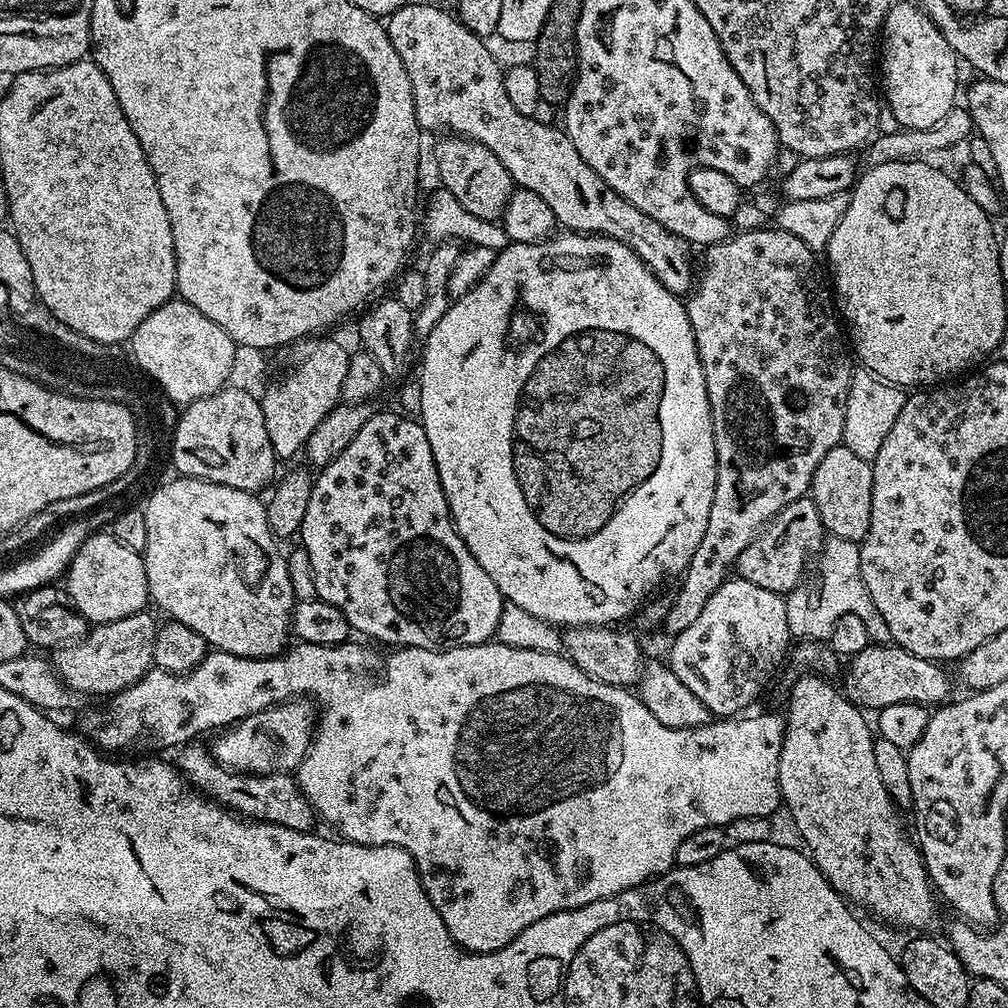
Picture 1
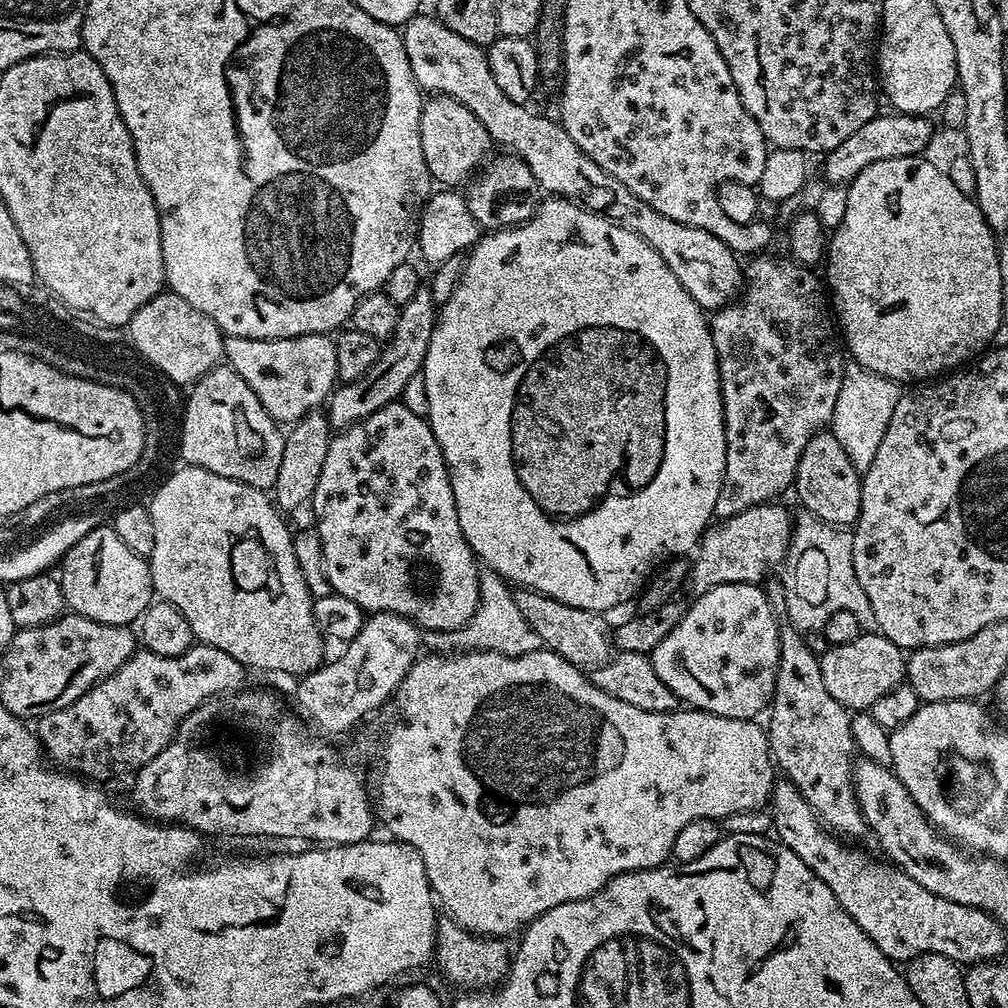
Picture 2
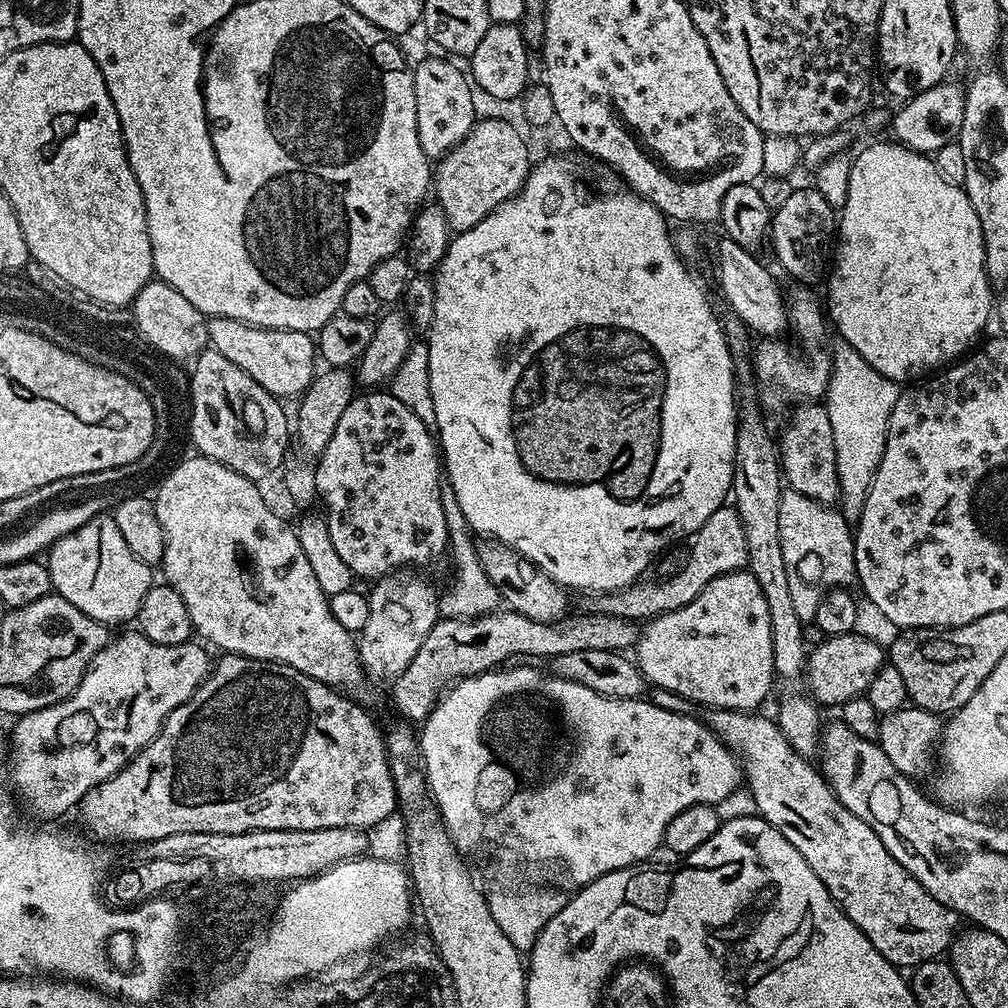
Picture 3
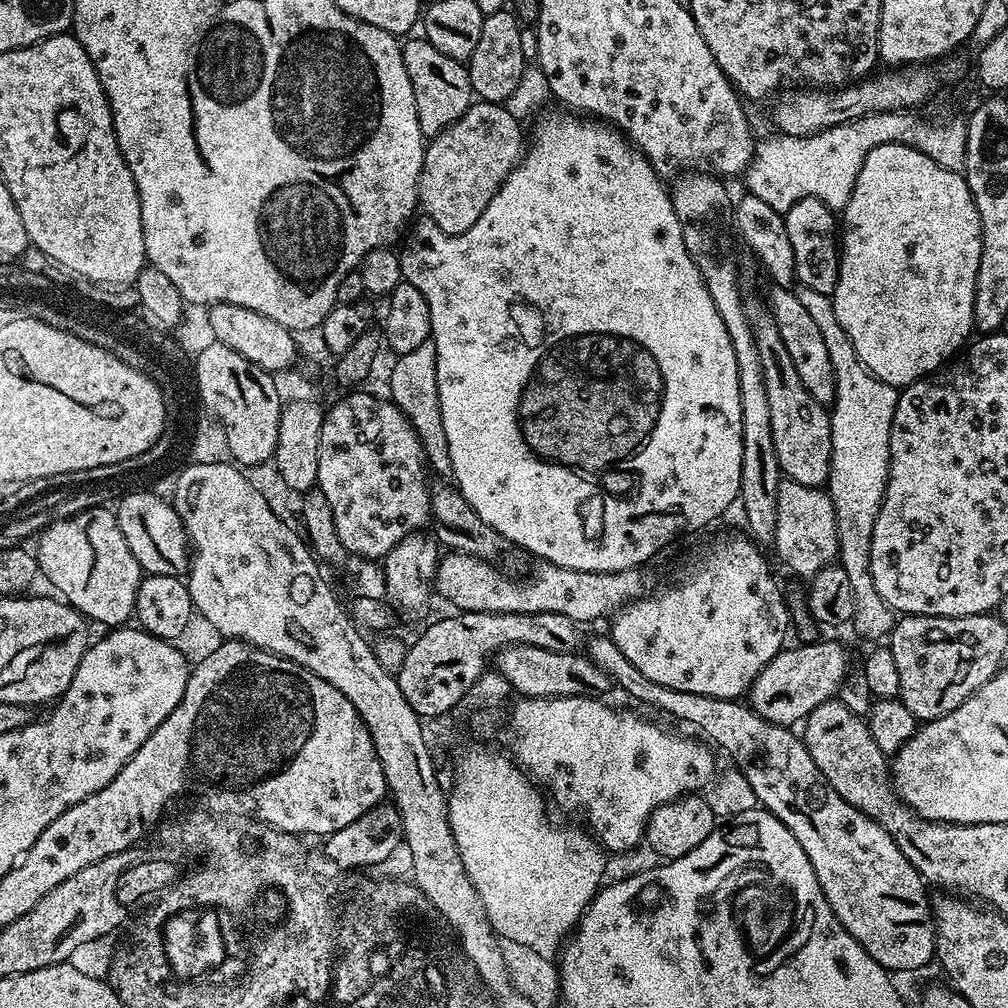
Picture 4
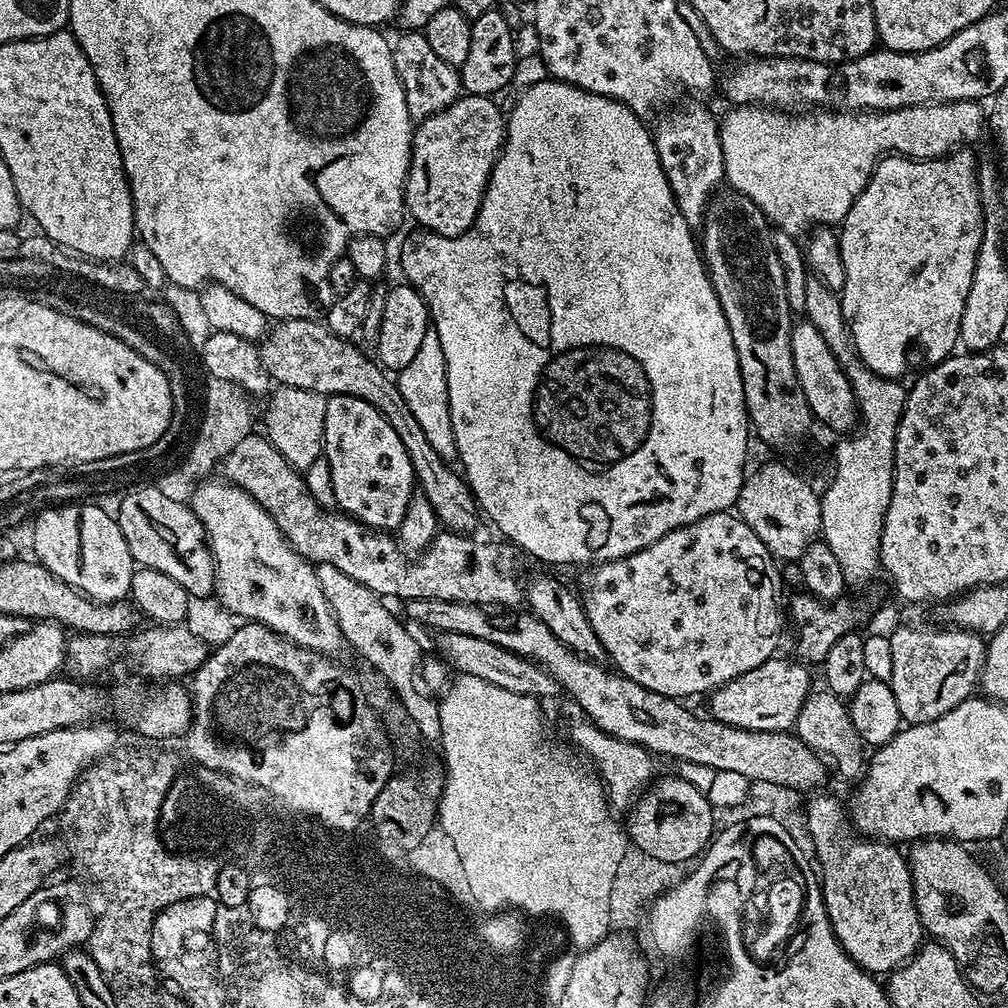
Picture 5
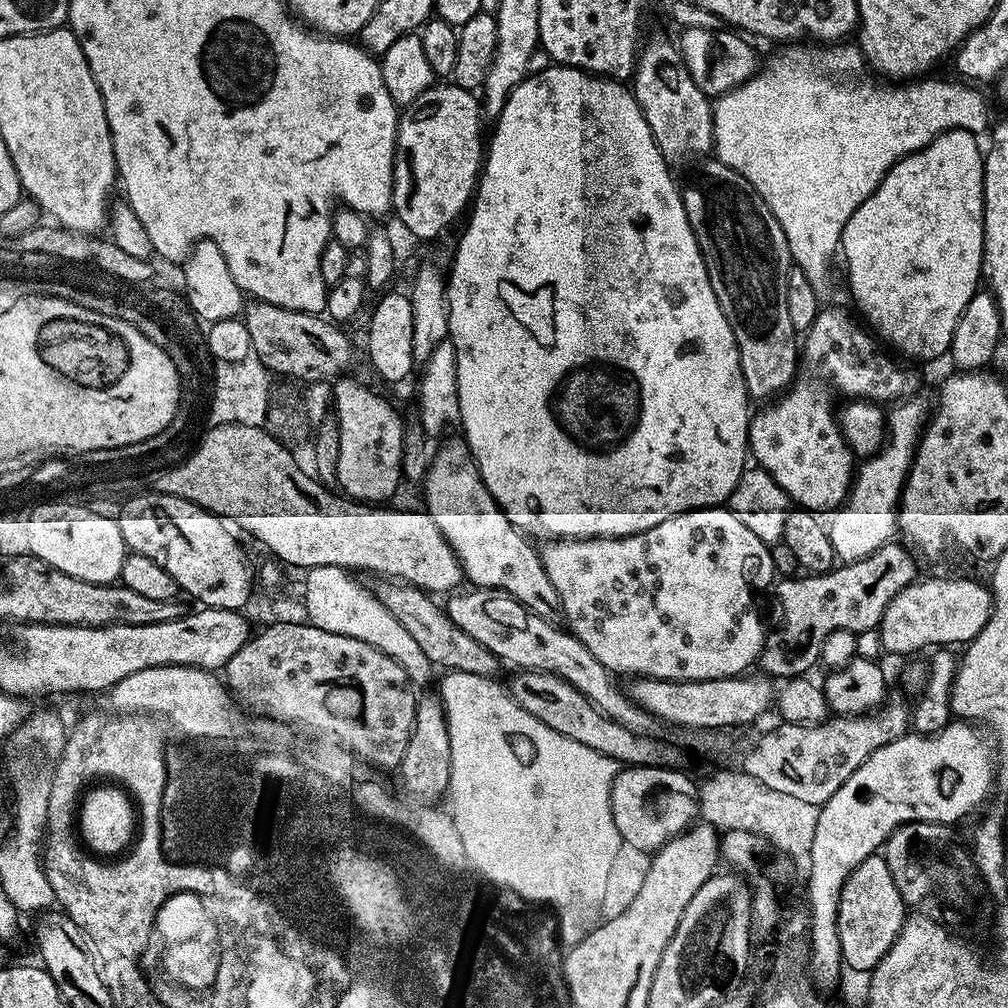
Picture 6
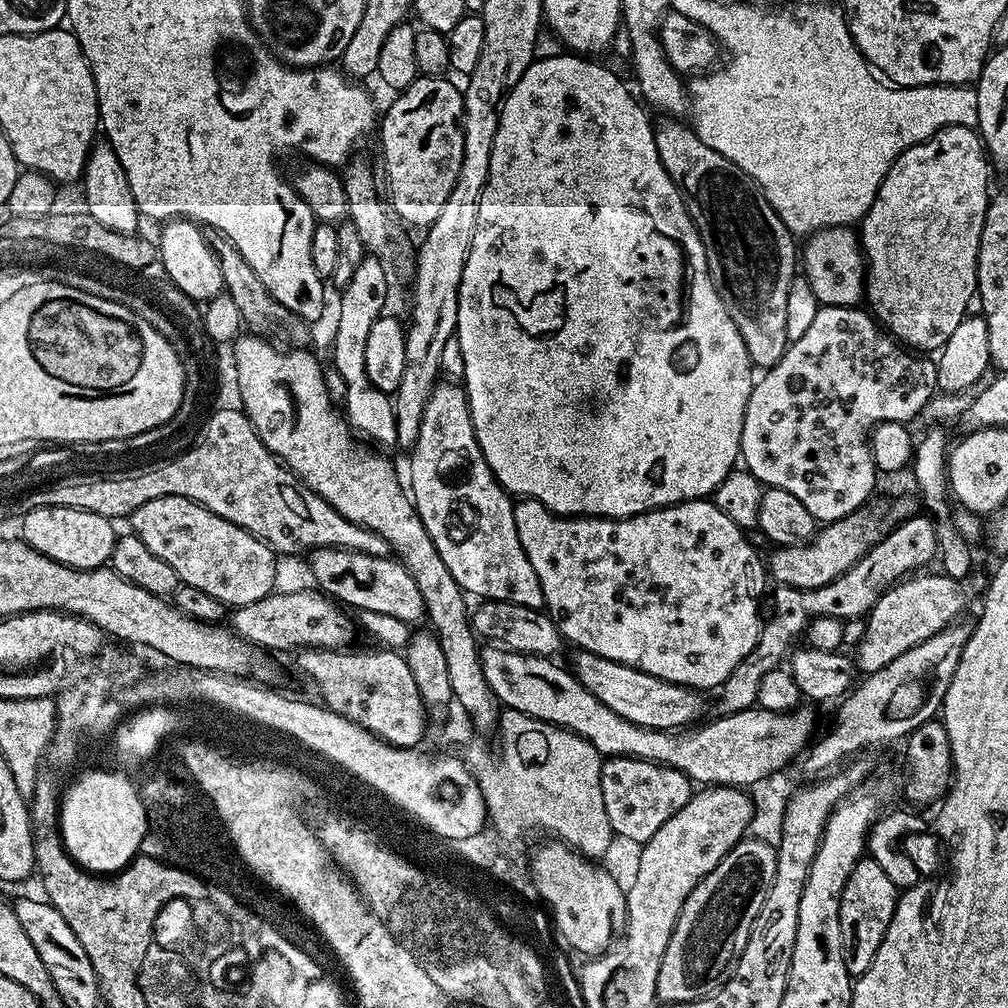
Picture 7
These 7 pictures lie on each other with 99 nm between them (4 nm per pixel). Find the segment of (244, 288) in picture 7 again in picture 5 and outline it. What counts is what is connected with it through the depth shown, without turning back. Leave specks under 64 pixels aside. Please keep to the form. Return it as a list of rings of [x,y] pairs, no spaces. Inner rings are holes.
[[[281,320],[271,325],[266,339],[259,345],[260,367],[268,371],[277,385],[314,391],[324,397],[353,396],[370,402],[370,406],[374,406],[374,410],[394,426],[394,434],[402,438],[419,491],[426,494],[437,521],[449,532],[475,533],[482,513],[472,495],[472,487],[455,467],[450,466],[449,461],[440,458],[430,446],[425,431],[418,426],[413,411],[406,406],[397,381],[369,353],[368,357],[363,347],[355,348],[352,343],[351,339],[335,336],[327,323],[320,320]]]

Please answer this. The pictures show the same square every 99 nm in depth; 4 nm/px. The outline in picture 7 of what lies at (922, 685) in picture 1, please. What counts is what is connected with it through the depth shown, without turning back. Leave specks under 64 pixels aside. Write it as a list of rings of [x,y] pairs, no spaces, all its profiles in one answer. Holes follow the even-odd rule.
[[[576,650],[573,653],[570,663],[572,675],[582,686],[586,686],[586,690],[590,690],[590,694],[594,694],[594,698],[598,698],[598,702],[602,702],[602,706],[610,706],[618,718],[626,718],[626,722],[634,726],[646,726],[663,732],[684,730],[705,719],[705,693],[701,689],[663,680],[622,662],[596,656],[593,652]]]

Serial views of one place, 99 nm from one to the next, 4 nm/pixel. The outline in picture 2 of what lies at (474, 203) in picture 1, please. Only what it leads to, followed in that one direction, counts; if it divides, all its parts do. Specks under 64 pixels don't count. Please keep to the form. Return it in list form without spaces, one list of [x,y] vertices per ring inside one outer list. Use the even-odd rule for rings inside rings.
[[[443,94],[433,95],[423,101],[420,109],[420,137],[422,158],[426,158],[426,166],[433,181],[440,186],[467,185],[473,173],[485,163],[489,155],[488,147],[494,144],[488,137],[486,126],[482,126],[482,122],[478,122],[478,118],[474,118],[474,114],[470,114],[462,102],[449,100]]]

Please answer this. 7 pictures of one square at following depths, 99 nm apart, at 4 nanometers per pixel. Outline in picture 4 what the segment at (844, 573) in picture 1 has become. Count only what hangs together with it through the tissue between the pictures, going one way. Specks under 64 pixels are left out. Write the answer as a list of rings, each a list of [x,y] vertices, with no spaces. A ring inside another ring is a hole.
[[[787,478],[781,479],[776,499],[776,538],[774,549],[789,573],[800,578],[811,578],[815,572],[837,559],[838,530],[832,499],[827,491],[802,486]]]

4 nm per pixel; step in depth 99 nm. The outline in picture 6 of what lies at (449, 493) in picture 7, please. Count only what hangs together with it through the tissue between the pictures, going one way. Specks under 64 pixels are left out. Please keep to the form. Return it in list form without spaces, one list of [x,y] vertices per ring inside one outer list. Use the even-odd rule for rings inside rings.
[[[444,444],[432,456],[432,464],[428,468],[428,474],[422,485],[424,491],[424,504],[428,517],[442,530],[446,542],[454,550],[458,562],[462,566],[464,575],[469,585],[477,588],[496,588],[500,592],[510,594],[519,604],[526,606],[538,618],[543,620],[559,621],[564,615],[562,610],[562,598],[558,598],[558,590],[554,590],[554,582],[546,578],[546,570],[540,561],[539,551],[528,541],[529,537],[515,528],[506,518],[506,514],[494,502],[490,490],[486,490],[486,482],[482,482],[480,472],[476,469],[476,460],[467,444]]]

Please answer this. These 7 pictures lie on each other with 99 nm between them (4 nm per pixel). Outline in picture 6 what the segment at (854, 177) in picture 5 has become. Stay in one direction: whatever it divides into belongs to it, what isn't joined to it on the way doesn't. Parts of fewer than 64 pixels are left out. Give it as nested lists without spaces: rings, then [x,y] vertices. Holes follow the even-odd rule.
[[[840,42],[831,46],[781,47],[784,49],[765,68],[763,65],[745,84],[719,97],[712,110],[715,159],[730,166],[730,170],[738,170],[758,190],[762,202],[770,206],[786,234],[795,267],[812,280],[814,294],[822,302],[831,301],[828,299],[832,296],[828,256],[837,255],[846,222],[878,190],[885,174],[903,156],[925,148],[943,132],[961,128],[980,134],[990,124],[988,104],[976,89],[979,87],[968,82],[955,84],[952,80],[924,78],[909,83],[909,88],[882,88],[856,73],[862,65],[861,53],[855,47],[844,47],[848,46]]]

